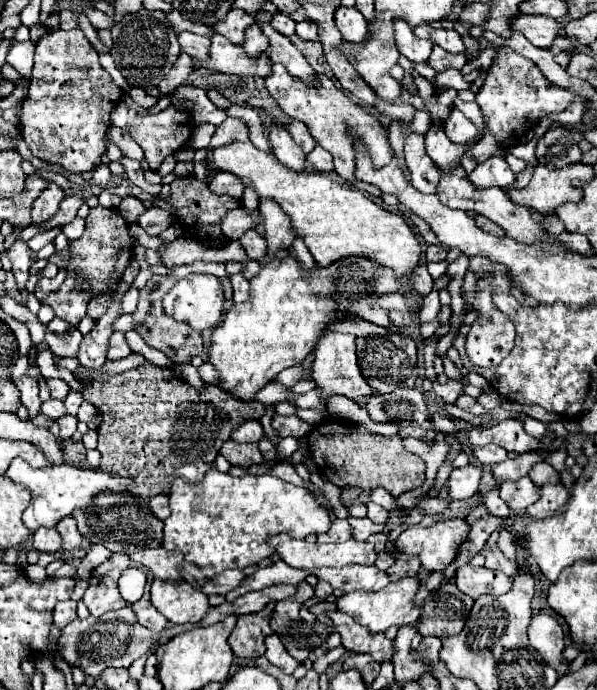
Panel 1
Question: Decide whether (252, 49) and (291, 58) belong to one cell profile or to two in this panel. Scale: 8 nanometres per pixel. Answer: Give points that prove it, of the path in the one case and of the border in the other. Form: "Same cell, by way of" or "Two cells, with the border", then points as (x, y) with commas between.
Two cells, with the border (259, 23), (260, 29), (263, 31), (263, 34), (265, 34), (265, 36), (267, 36), (268, 38), (268, 51)

